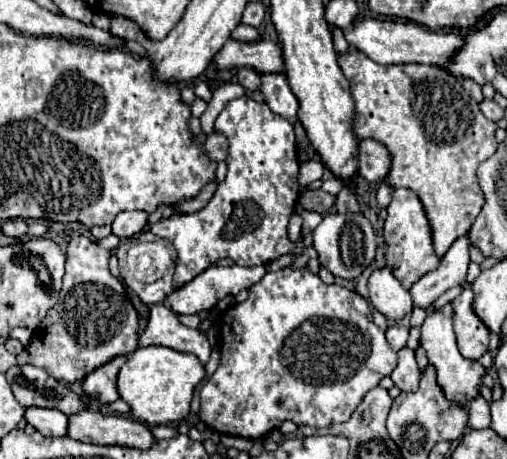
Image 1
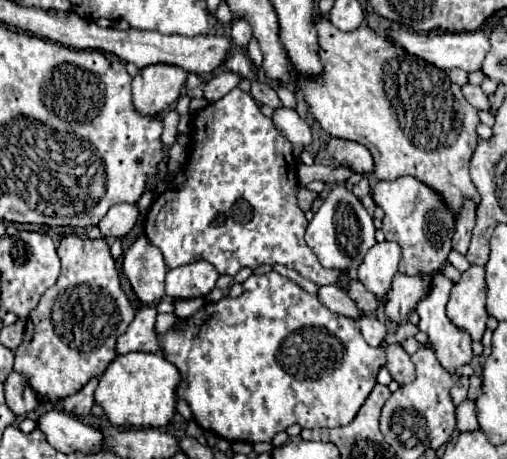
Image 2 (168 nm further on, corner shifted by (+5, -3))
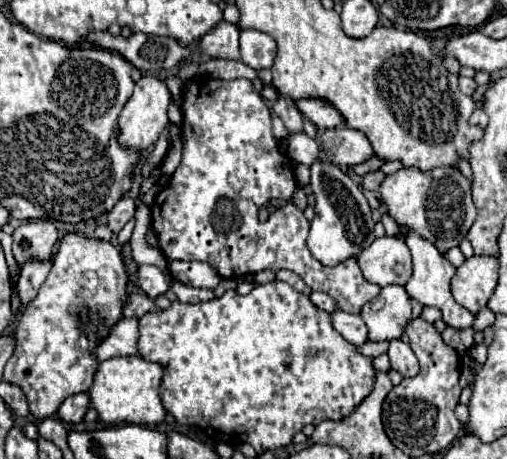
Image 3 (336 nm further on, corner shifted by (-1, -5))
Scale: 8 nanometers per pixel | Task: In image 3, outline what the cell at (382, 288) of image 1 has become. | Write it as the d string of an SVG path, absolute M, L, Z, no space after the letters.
M398 237L376 239L370 247L366 247L366 251L362 251L362 255L358 257L358 265L364 277L380 287L392 283L404 285L410 279L412 271L410 251L404 239Z

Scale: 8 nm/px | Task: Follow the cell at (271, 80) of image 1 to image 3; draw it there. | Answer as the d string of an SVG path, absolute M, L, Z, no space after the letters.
M298 131L298 133L290 133L288 137L288 155L302 163L302 165L312 165L316 159L318 159L318 143L308 137L304 131Z

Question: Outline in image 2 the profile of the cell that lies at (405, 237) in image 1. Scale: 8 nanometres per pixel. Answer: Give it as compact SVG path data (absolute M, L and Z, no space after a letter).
M404 175L396 181L378 181L372 191L372 199L386 213L382 219L386 241L396 241L402 247L402 261L398 271L404 275L438 271L452 249L452 237L456 231L454 213L448 209L448 203L440 197L440 193L416 177Z

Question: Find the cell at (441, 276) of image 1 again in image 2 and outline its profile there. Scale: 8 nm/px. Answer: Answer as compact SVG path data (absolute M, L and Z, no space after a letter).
M396 273L382 303L386 319L394 323L402 323L408 317L408 313L414 309L414 305L426 295L428 287L430 287L430 277L418 277L418 275L408 277Z

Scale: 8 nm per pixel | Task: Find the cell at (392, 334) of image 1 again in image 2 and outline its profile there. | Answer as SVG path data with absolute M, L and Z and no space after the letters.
M360 315L360 317L356 317L356 323L360 325L360 333L364 335L364 341L368 341L368 345L372 345L372 347L378 347L382 343L382 339L386 337L386 327L376 317Z

